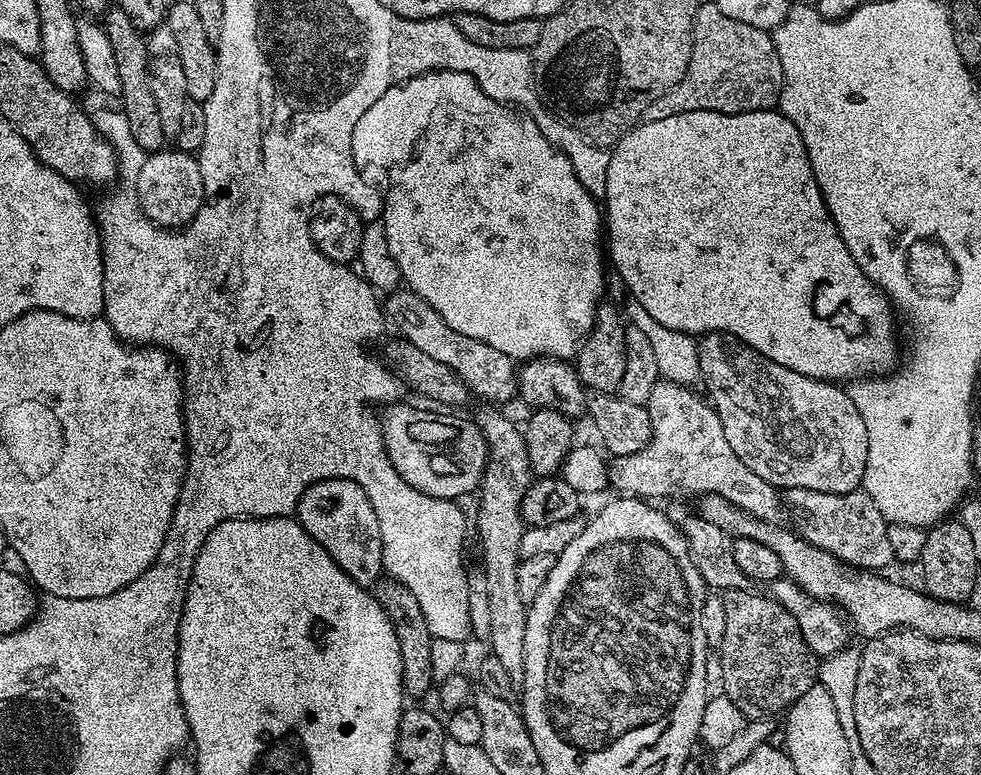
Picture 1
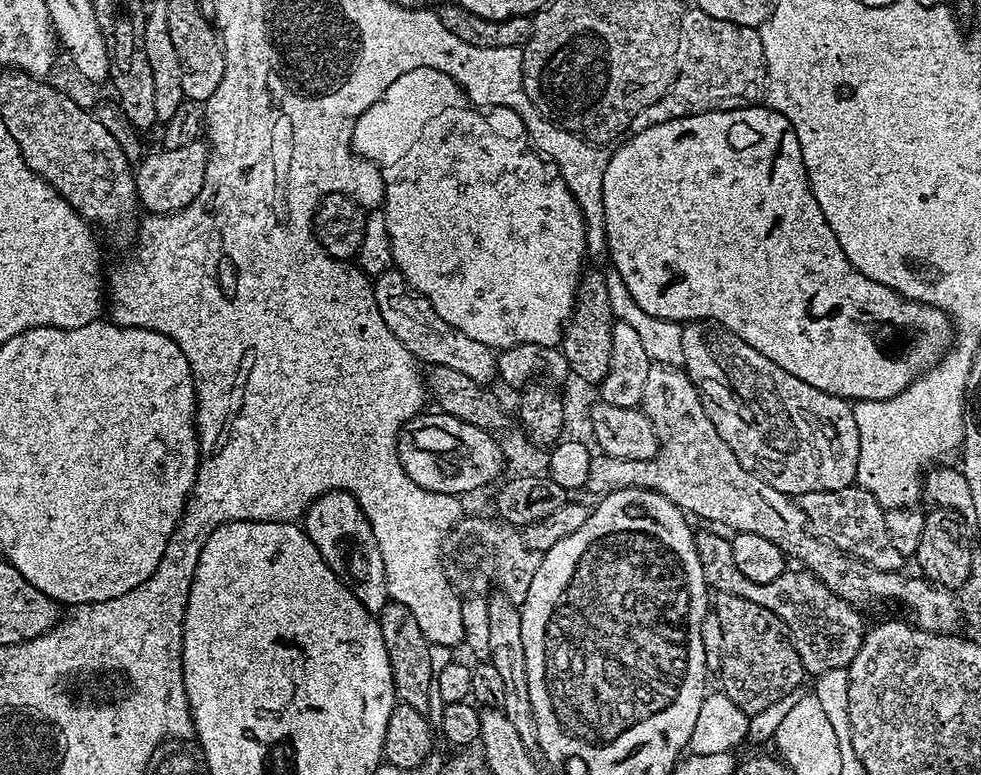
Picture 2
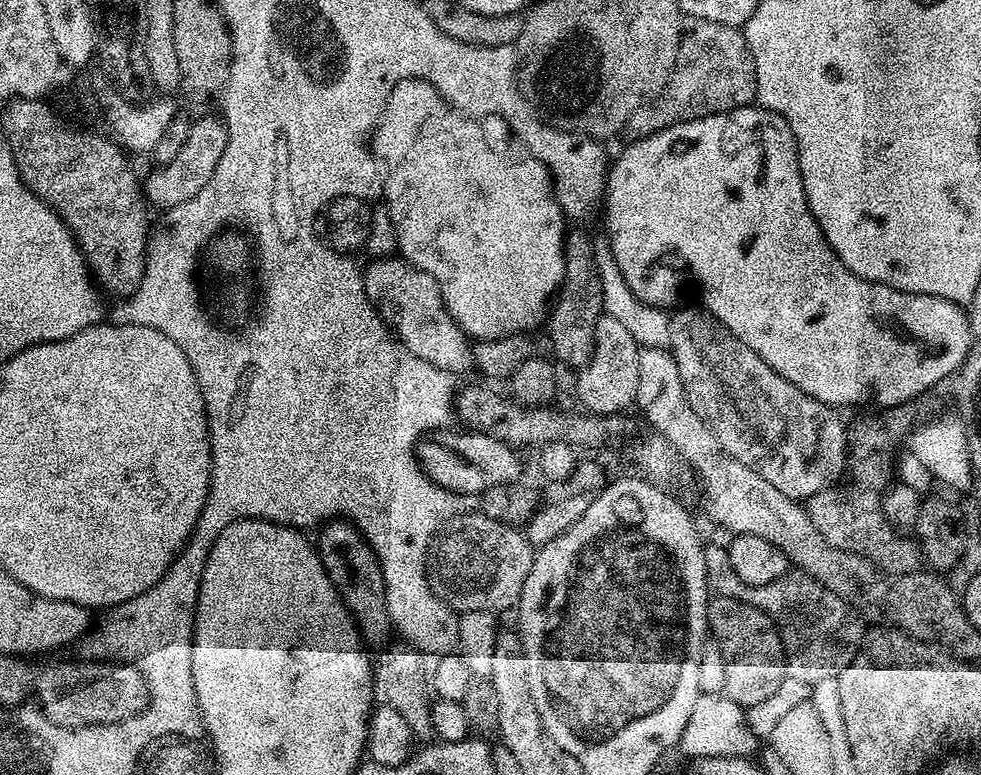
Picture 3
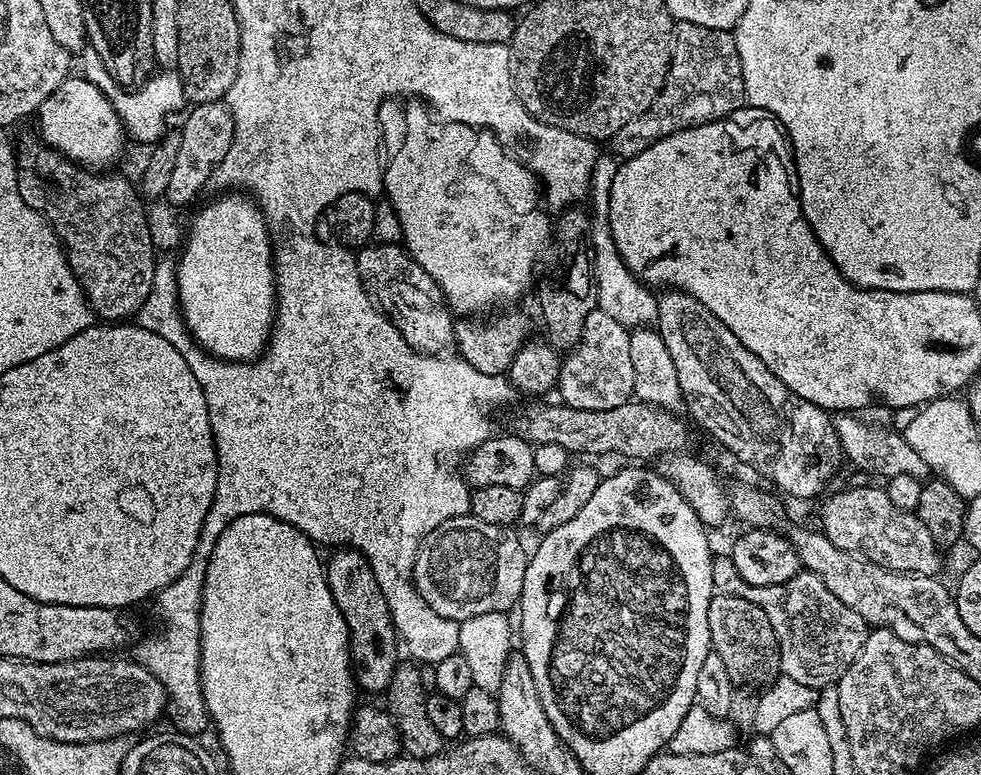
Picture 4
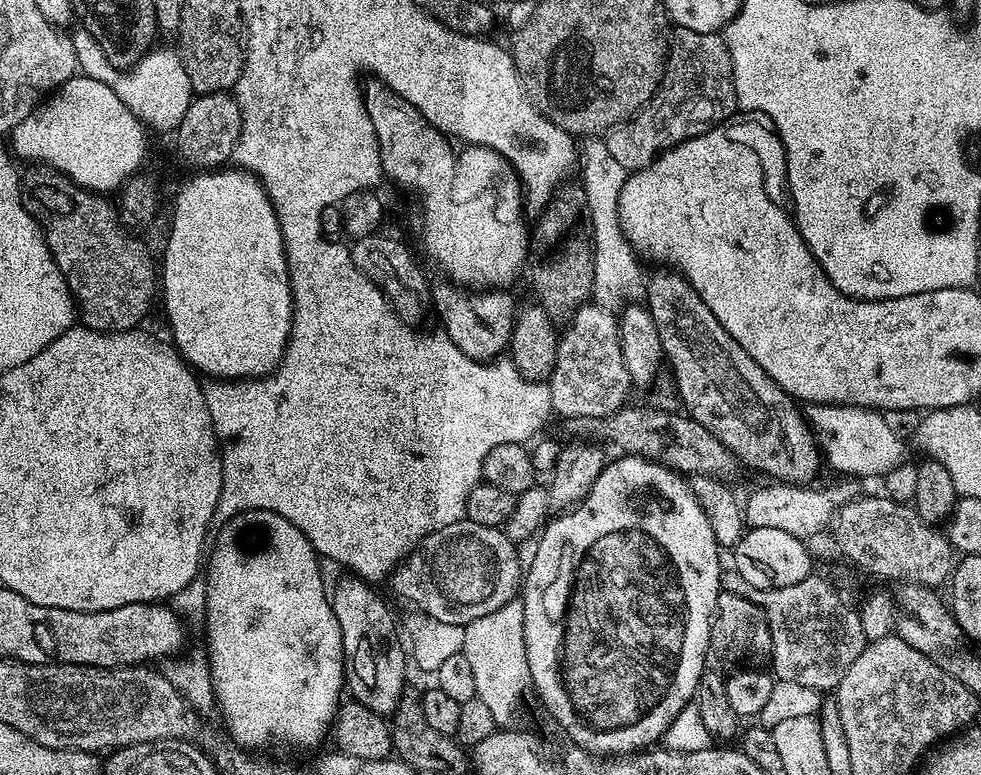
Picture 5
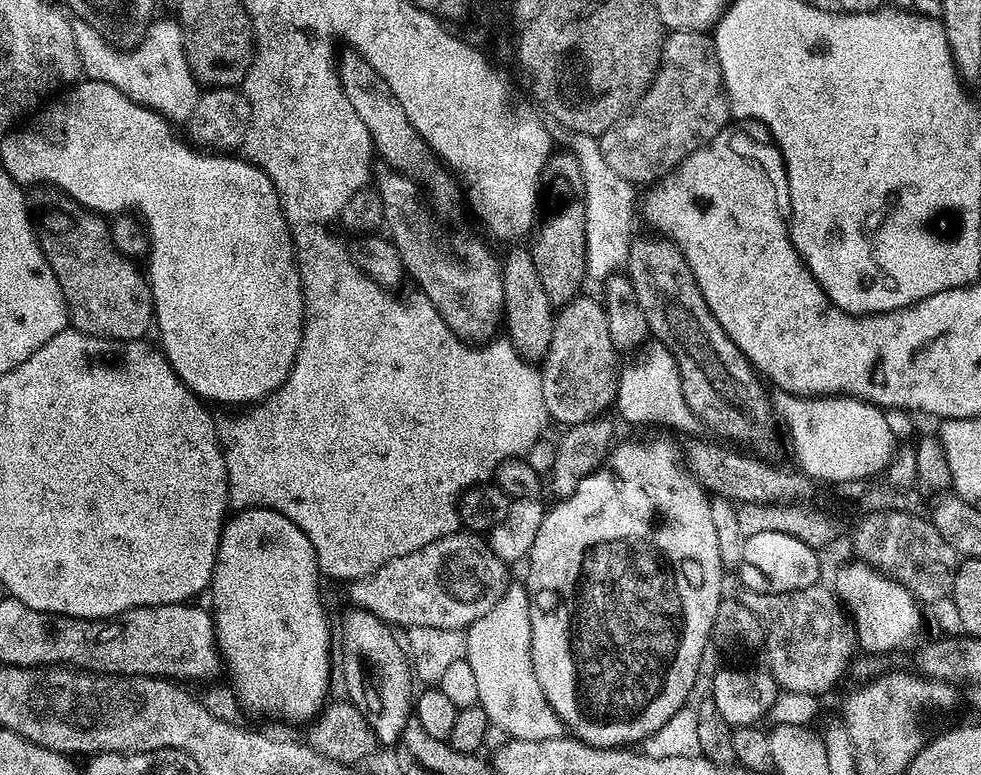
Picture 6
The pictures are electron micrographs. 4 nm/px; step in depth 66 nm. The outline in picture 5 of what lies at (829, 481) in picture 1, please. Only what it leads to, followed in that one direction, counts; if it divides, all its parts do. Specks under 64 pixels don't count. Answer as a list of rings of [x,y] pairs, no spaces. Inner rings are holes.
[[[656,270],[646,280],[646,307],[654,318],[654,326],[658,326],[664,360],[672,367],[680,400],[688,407],[687,415],[716,435],[741,465],[749,464],[772,476],[768,478],[776,482],[801,486],[812,482],[820,464],[822,468],[822,452],[809,421],[800,413],[801,405],[782,391],[766,374],[766,370],[762,370],[762,366],[758,366],[758,362],[754,362],[754,358],[750,358],[750,354],[746,354],[746,350],[730,338],[722,322],[714,318],[710,306],[702,302],[694,286],[690,286],[690,282],[675,270]]]

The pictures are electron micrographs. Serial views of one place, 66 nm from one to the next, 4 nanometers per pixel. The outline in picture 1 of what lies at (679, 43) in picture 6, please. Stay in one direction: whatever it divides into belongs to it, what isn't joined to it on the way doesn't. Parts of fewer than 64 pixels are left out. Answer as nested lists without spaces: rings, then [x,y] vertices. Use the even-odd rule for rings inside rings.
[[[714,2],[701,3],[692,20],[692,49],[686,74],[658,102],[646,106],[643,119],[670,118],[670,114],[694,110],[725,112],[731,116],[740,112],[767,112],[779,105],[783,85],[775,39],[765,29],[726,18]]]

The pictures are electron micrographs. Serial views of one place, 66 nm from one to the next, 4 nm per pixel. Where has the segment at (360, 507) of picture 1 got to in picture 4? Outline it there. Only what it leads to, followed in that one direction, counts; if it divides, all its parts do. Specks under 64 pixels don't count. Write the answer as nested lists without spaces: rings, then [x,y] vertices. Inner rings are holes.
[[[340,548],[335,552],[337,553],[329,561],[327,559],[325,572],[332,597],[336,605],[339,606],[339,612],[347,624],[353,677],[356,678],[360,672],[364,672],[362,664],[358,662],[358,656],[355,656],[356,640],[372,640],[370,642],[370,644],[374,644],[372,652],[382,652],[382,654],[393,656],[396,660],[400,656],[400,646],[385,595],[382,594],[381,587],[378,586],[377,579],[373,577],[373,572],[370,570],[364,556],[356,549],[349,548]],[[386,638],[388,638],[388,644],[384,644]]]

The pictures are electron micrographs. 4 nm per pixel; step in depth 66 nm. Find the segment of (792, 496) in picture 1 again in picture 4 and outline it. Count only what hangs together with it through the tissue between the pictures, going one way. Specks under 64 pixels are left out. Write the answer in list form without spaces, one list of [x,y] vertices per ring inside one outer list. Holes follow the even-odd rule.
[[[883,487],[848,488],[845,492],[836,492],[820,508],[820,524],[824,536],[838,546],[838,550],[846,550],[863,560],[874,562],[891,572],[904,572],[910,575],[936,576],[940,571],[941,545],[937,544],[930,530],[922,526],[915,512],[898,510],[890,498],[886,498]]]

